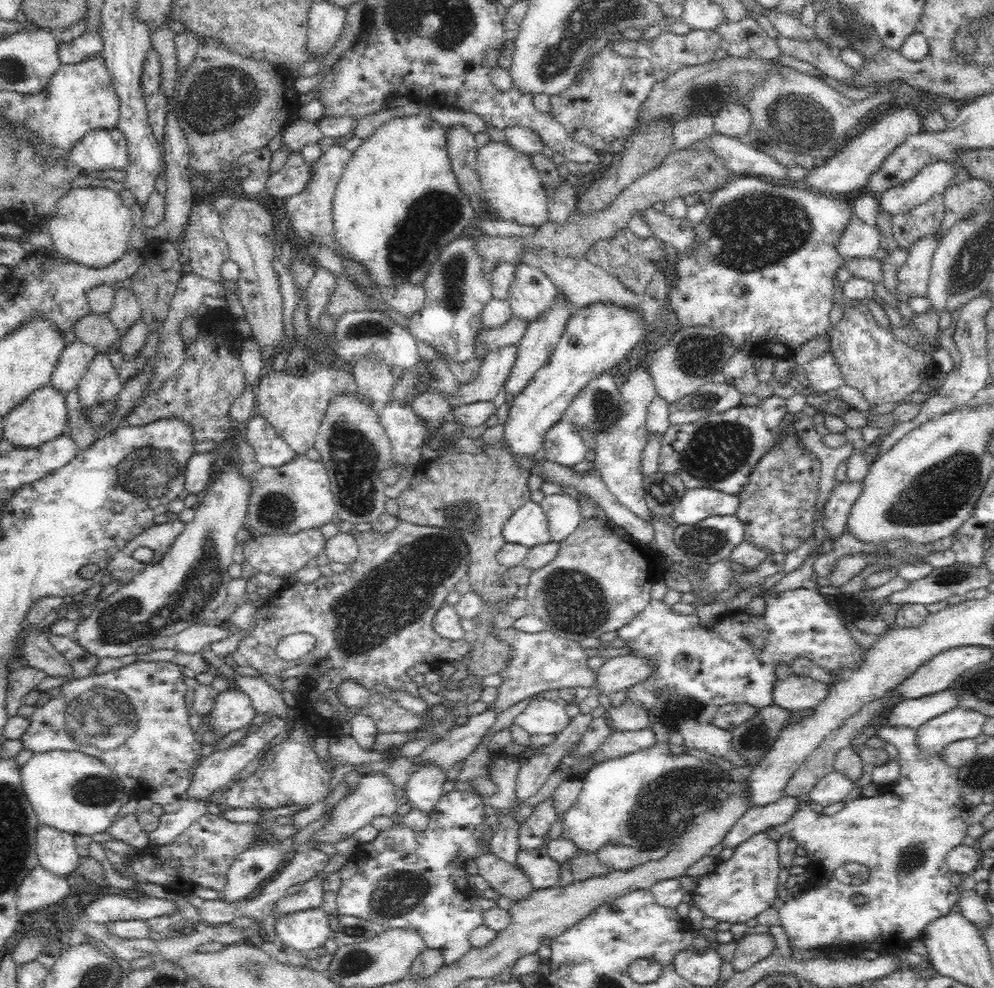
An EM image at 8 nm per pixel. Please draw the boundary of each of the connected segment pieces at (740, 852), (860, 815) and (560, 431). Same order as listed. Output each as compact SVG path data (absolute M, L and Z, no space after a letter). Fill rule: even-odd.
M774 829L756 832L750 839L738 844L732 856L726 861L717 862L716 868L698 878L698 888L692 893L692 899L706 916L720 922L743 922L772 906L777 897L779 873L782 869L778 856L778 843L770 837Z
M881 725L878 729L877 736L880 739L888 742L888 744L894 745L898 749L898 762L900 764L900 771L897 780L894 783L888 785L877 786L878 794L876 796L866 797L862 796L856 798L856 800L846 801L844 808L840 812L836 812L833 816L824 816L817 814L814 810L811 810L806 803L802 804L802 808L787 821L787 824L781 829L787 830L787 833L796 839L796 842L800 847L806 850L806 857L808 863L805 870L814 879L815 884L810 884L802 891L800 896L795 898L787 898L786 902L779 908L779 926L781 926L788 937L788 946L792 950L820 950L826 947L834 946L834 948L848 948L848 946L855 946L856 949L861 950L875 950L878 953L886 953L892 949L899 947L906 947L906 945L913 939L920 936L920 933L924 930L926 924L932 922L935 918L940 918L944 914L948 914L952 907L954 907L959 901L960 886L955 886L952 880L952 873L950 867L947 865L947 854L962 842L962 838L967 835L969 825L961 817L962 811L966 811L968 806L964 801L965 789L961 786L959 772L960 769L950 767L950 765L944 762L944 758L941 754L922 753L920 746L918 746L917 729L908 728L907 726L888 726ZM846 863L860 863L869 869L869 878L865 884L862 885L843 885L835 878L835 871ZM857 896L864 897L864 902L857 902L854 898Z
M562 418L544 434L545 458L562 466L572 466L584 460L587 447L572 423Z

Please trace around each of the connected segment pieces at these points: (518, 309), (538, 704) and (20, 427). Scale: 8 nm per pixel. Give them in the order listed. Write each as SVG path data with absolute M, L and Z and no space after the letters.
M519 264L507 302L513 317L530 324L534 320L540 320L544 311L550 310L552 304L556 304L558 295L559 292L544 272Z
M540 697L530 701L513 722L530 735L557 735L570 722L570 719L562 701Z
M49 382L44 385L30 393L28 398L3 416L3 437L20 448L38 448L40 444L60 436L66 428L68 420L66 393L60 392Z

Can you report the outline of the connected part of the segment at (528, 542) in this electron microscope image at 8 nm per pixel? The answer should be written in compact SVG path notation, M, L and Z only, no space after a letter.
M531 500L508 516L502 533L505 543L522 544L528 548L552 540L542 507Z

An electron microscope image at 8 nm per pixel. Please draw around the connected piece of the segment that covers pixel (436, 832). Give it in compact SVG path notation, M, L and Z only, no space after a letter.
M454 789L453 792L443 793L441 800L434 806L428 829L414 830L408 828L408 826L403 823L396 821L390 829L380 830L378 834L376 834L374 840L370 840L370 842L358 842L356 844L357 847L355 852L342 867L342 886L340 886L340 890L338 890L336 897L337 912L340 915L349 914L350 916L357 916L364 920L371 920L386 929L411 928L411 930L415 930L418 934L422 935L428 948L437 948L442 952L446 964L456 962L456 960L461 956L464 956L464 954L473 947L469 941L469 932L472 932L474 928L483 924L483 912L485 910L480 907L480 904L475 902L476 895L468 882L468 877L470 875L466 872L464 863L470 858L477 859L479 856L482 856L482 854L489 852L489 842L485 841L483 835L480 834L480 830L483 829L484 820L486 818L485 806L485 800L475 792L464 792L462 790Z

